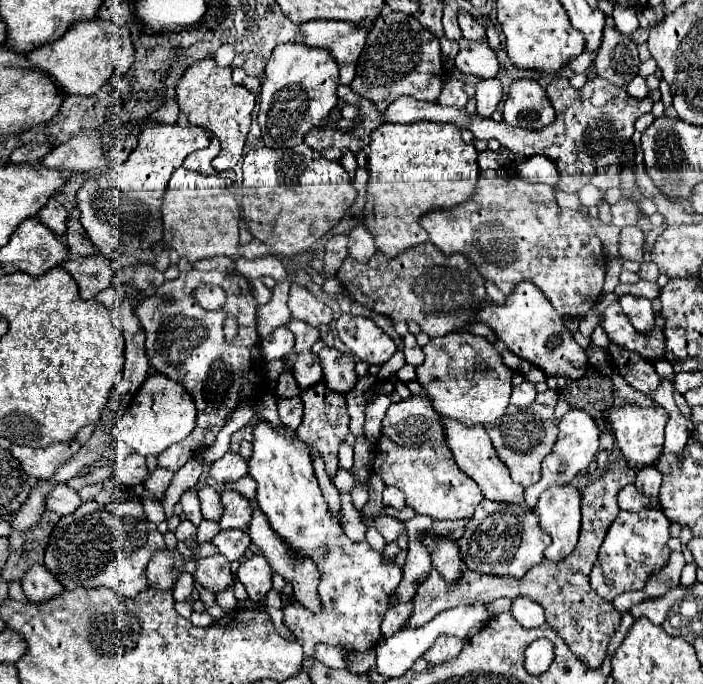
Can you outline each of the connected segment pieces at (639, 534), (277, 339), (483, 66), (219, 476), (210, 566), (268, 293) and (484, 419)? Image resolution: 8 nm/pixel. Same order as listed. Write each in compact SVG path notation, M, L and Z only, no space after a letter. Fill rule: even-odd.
M644 508L640 512L620 510L618 518L610 524L606 538L600 546L596 564L590 572L590 586L608 602L628 590L642 590L652 574L658 574L670 558L670 520L660 508Z
M276 328L266 340L260 342L262 344L262 356L266 362L282 358L286 354L292 352L294 348L294 336L288 328Z
M488 38L470 44L467 44L467 41L460 41L454 64L466 74L476 74L482 78L496 78L498 74L498 58L490 50Z
M226 452L220 460L216 460L210 466L210 476L220 482L220 484L230 484L236 482L238 478L248 474L248 462L234 452Z
M220 554L202 558L198 560L198 570L194 572L194 580L212 594L218 594L220 590L228 588L234 582L234 576L230 572L230 562L224 560L224 556Z
M252 280L252 294L258 304L268 304L268 300L272 298L272 290L266 288L260 280Z
M450 332L442 338L432 338L422 350L426 360L416 366L416 380L422 384L436 412L462 424L484 426L494 424L506 412L514 372L502 362L502 354L490 340L470 332ZM442 358L452 358L454 362L442 362Z

